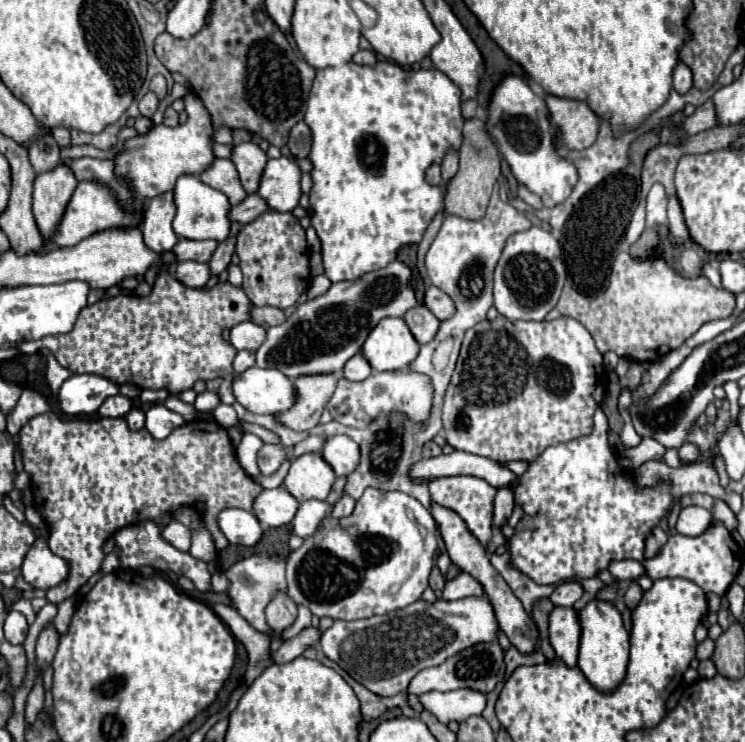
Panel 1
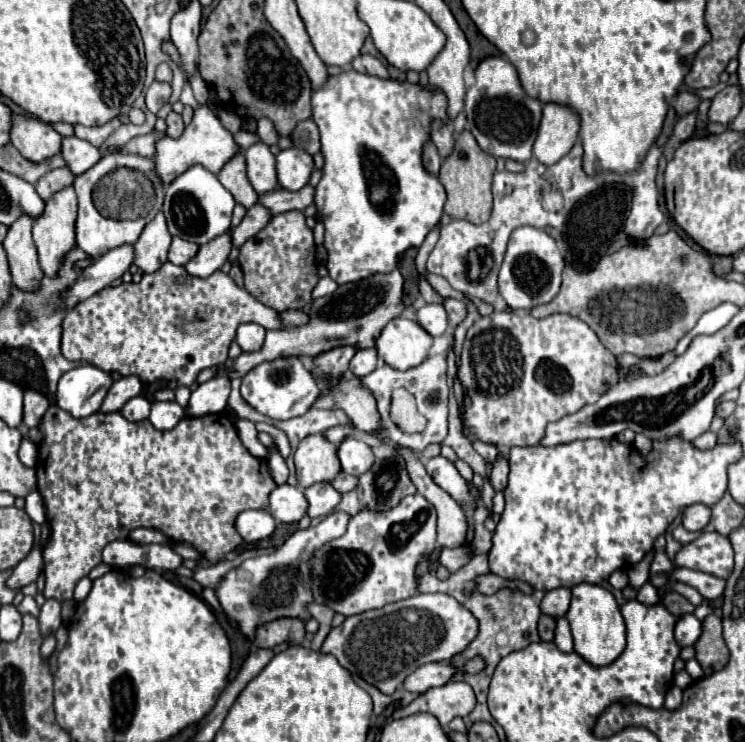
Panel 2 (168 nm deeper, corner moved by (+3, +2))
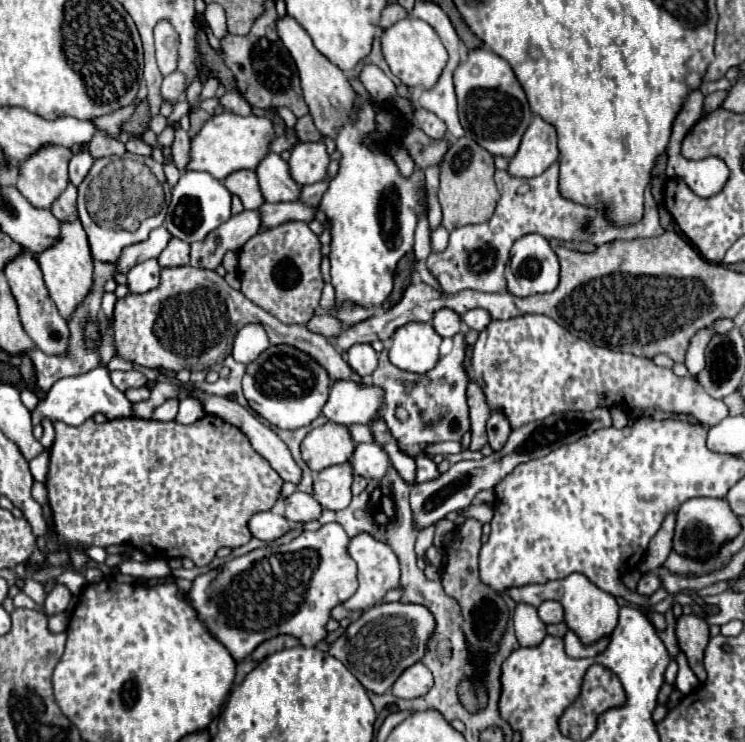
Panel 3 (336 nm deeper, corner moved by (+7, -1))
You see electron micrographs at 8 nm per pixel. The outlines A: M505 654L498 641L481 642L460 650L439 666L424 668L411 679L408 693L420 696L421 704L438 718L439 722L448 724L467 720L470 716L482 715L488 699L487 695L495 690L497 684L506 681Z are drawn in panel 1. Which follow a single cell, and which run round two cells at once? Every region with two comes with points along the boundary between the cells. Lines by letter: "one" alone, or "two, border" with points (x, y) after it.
A: two, border (486, 695), (474, 689), (460, 688), (447, 691), (425, 691), (420, 697)

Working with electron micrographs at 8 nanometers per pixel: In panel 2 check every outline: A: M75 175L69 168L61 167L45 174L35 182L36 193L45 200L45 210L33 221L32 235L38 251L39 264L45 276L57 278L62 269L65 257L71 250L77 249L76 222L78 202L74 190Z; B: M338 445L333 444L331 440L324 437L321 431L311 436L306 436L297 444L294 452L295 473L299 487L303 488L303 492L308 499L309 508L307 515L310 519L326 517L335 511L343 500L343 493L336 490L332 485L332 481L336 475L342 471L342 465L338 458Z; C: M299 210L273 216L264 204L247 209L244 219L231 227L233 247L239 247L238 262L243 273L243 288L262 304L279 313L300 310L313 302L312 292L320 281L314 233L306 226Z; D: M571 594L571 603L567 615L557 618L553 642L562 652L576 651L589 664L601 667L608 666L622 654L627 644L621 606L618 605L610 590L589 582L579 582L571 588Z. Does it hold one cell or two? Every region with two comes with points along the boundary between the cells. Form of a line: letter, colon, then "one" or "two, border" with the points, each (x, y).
A: two, border (72, 186), (68, 185), (62, 190), (57, 191), (45, 201)
B: two, border (331, 482), (317, 481), (303, 489)
C: two, border (273, 216), (266, 225), (239, 247)
D: two, border (565, 616), (570, 626), (574, 650)

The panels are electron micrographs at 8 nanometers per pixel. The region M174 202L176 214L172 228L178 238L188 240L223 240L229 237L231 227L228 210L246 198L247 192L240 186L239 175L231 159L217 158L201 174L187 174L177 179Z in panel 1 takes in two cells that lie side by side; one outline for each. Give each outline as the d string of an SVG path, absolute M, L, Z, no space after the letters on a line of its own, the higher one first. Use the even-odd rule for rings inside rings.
M215 157L211 165L198 176L203 183L223 192L231 206L236 206L248 196L240 186L239 175L231 159Z
M187 174L177 179L175 184L174 202L176 214L172 222L172 228L178 238L188 238L188 240L223 240L229 237L229 227L231 227L228 210L232 208L227 196L208 184L203 183L198 175Z

